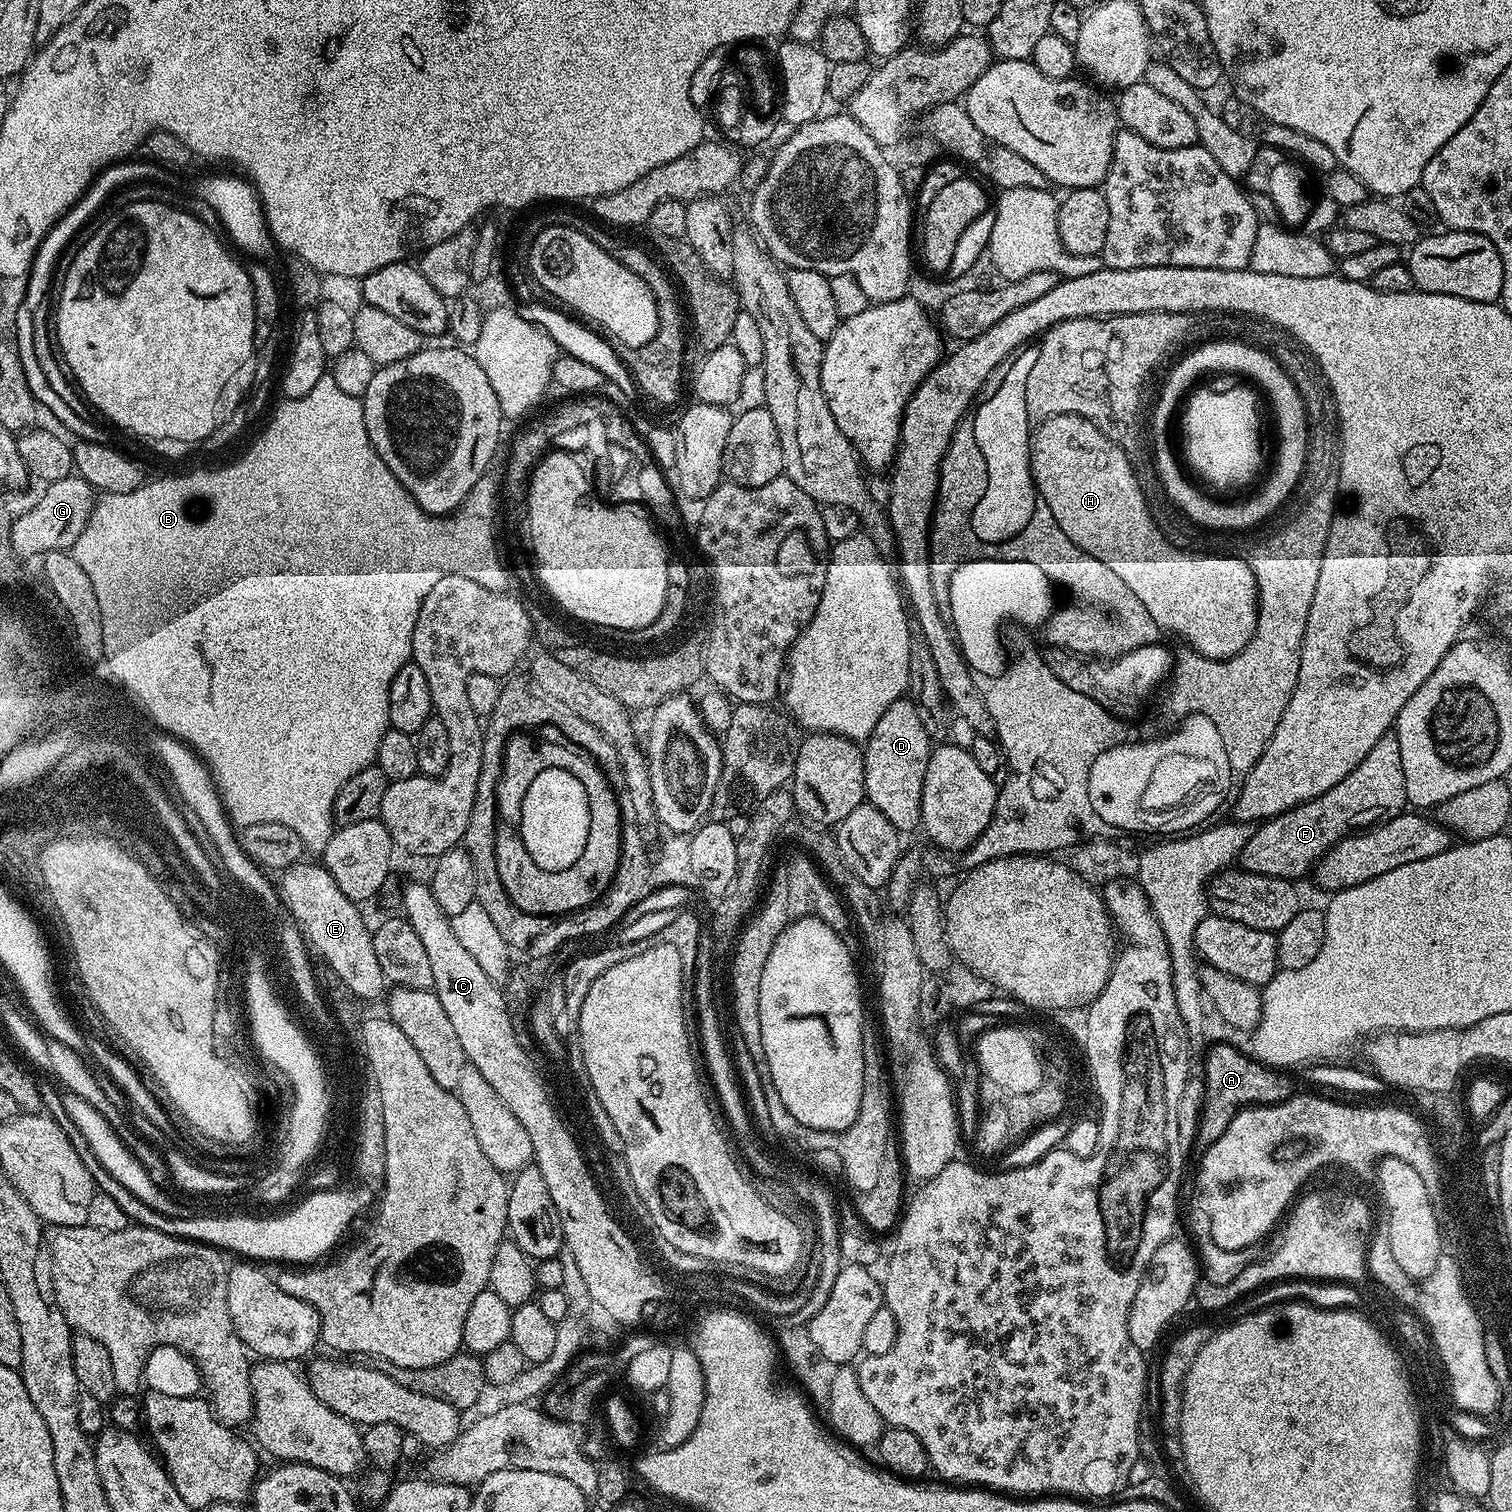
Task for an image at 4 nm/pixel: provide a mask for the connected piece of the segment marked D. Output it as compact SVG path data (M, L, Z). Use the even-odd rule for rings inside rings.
M902 698L878 718L878 726L864 749L864 795L867 803L873 804L901 834L908 834L921 827L922 790L926 778L926 766L932 753L934 741L918 718L918 710L908 698Z

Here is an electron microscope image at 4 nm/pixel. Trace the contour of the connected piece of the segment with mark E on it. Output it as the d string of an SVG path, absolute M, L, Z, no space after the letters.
M301 862L285 868L279 877L278 893L289 915L296 921L299 931L304 931L308 944L332 967L332 972L360 1000L376 1000L385 995L386 981L378 957L374 954L374 942L370 928L364 925L357 901L346 898L338 890L338 882L328 873L323 863Z

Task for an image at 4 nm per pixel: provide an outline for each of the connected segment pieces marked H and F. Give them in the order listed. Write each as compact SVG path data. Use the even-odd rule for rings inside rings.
M1084 416L1077 419L1060 417L1045 424L1033 449L1037 480L1048 498L1046 506L1050 506L1050 514L1054 522L1058 522L1062 534L1083 552L1114 570L1114 574L1134 590L1135 597L1146 606L1151 618L1165 633L1181 636L1195 655L1211 660L1230 659L1248 645L1258 622L1256 579L1249 561L1239 560L1236 556L1207 556L1204 552L1188 553L1175 548L1160 533L1148 509L1148 500L1140 489L1140 480L1128 460L1131 460L1129 453L1109 433Z
M1391 731L1380 739L1370 754L1366 754L1366 758L1362 758L1362 762L1358 762L1358 766L1354 766L1354 770L1350 770L1350 774L1346 774L1346 778L1342 778L1342 782L1338 782L1338 786L1330 786L1326 794L1263 821L1243 847L1239 867L1254 874L1299 881L1299 876L1307 872L1309 875L1317 860L1321 860L1345 836L1399 816L1407 804L1402 750L1398 750L1398 738L1395 731Z

